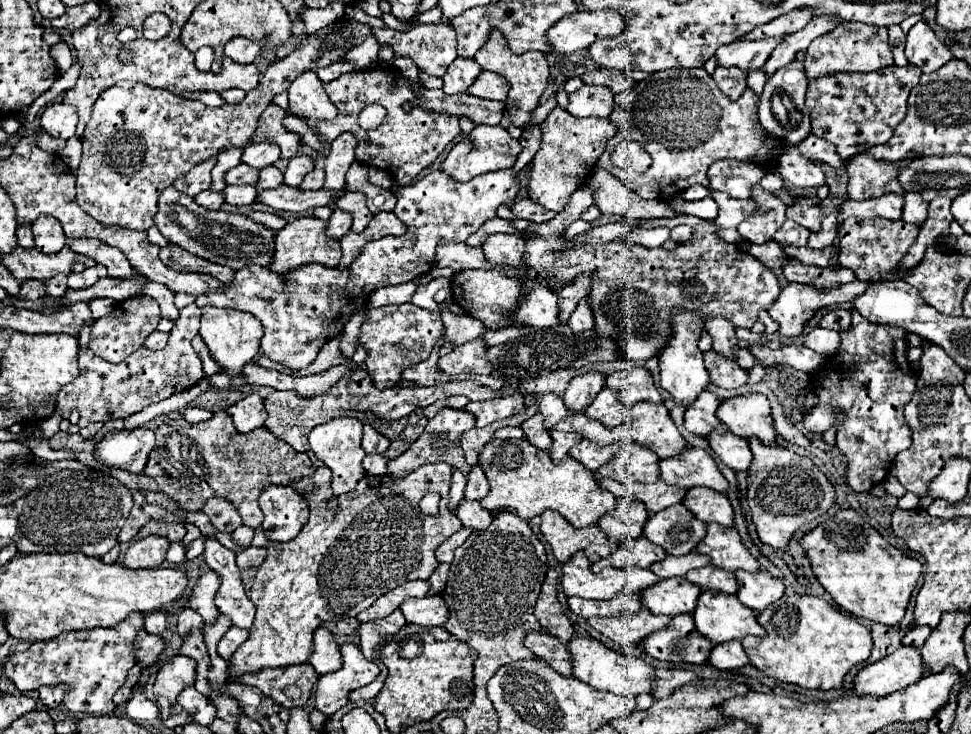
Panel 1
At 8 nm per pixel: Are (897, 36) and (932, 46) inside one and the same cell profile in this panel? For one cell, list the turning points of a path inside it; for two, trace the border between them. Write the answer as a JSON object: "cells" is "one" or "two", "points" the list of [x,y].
{"cells":"two","points":[[906,34],[906,46],[904,53],[907,57],[907,60],[909,61],[909,64]]}

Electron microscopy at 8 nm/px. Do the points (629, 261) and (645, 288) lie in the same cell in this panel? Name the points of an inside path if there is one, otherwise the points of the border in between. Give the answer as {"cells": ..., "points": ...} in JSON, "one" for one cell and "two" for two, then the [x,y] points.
{"cells":"one","points":[[628,279]]}

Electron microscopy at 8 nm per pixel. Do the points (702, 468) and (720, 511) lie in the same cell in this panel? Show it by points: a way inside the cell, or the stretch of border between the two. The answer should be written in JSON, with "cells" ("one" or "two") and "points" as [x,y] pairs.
{"cells":"two","points":[[686,491],[689,491],[691,488],[696,487],[707,487],[712,488],[714,491],[720,493],[726,493]]}

